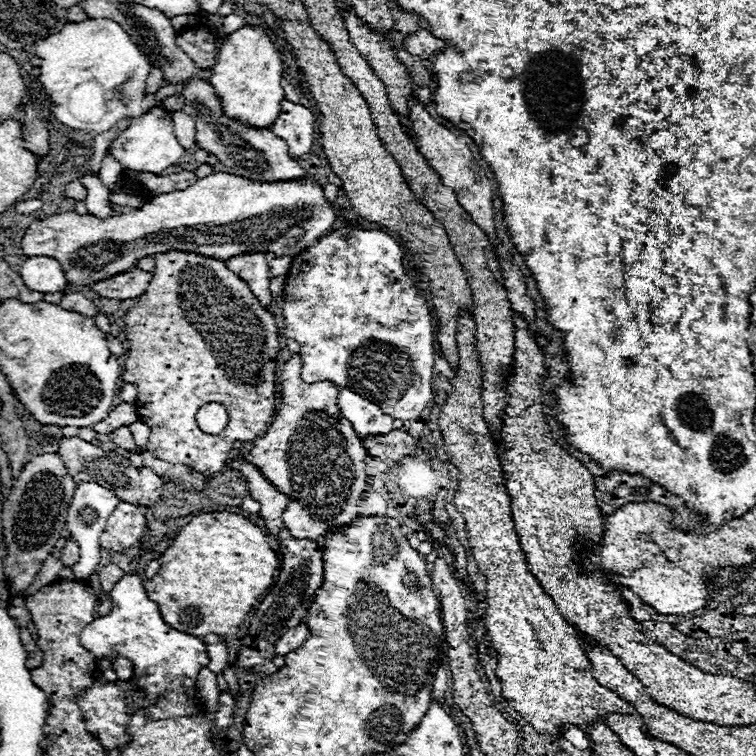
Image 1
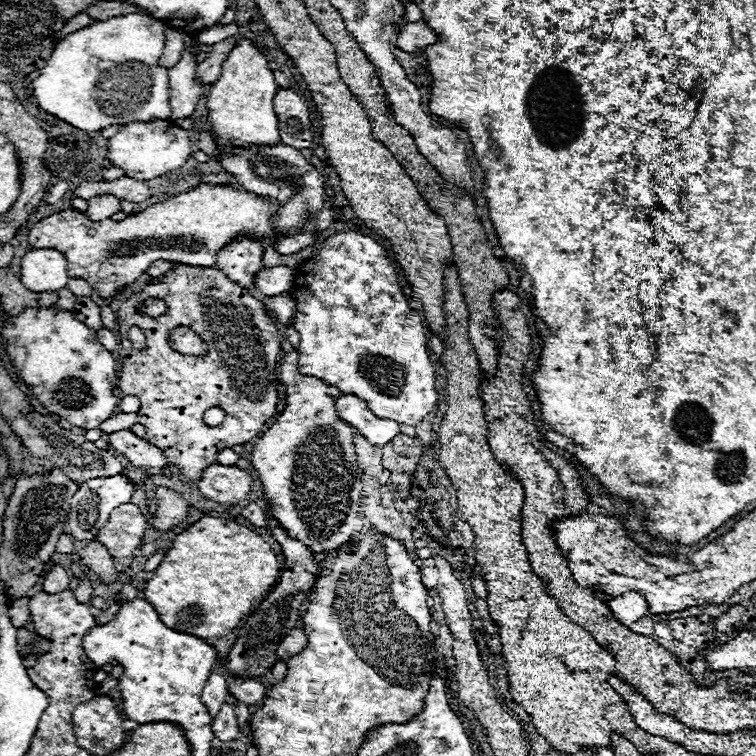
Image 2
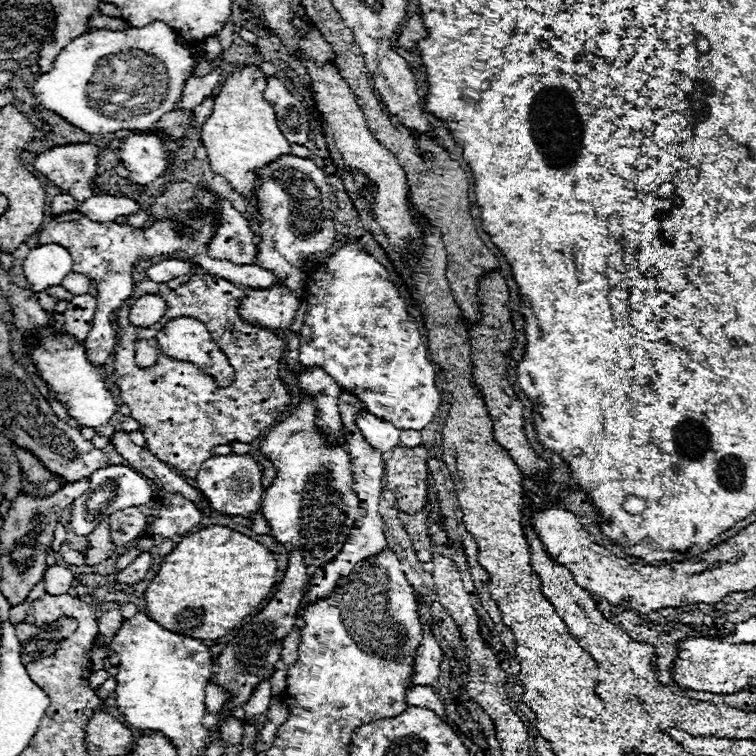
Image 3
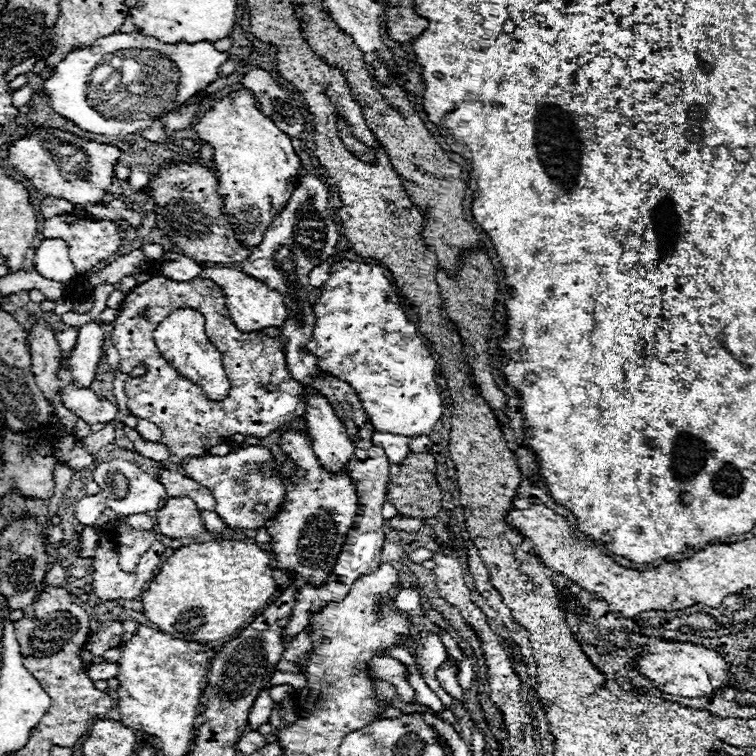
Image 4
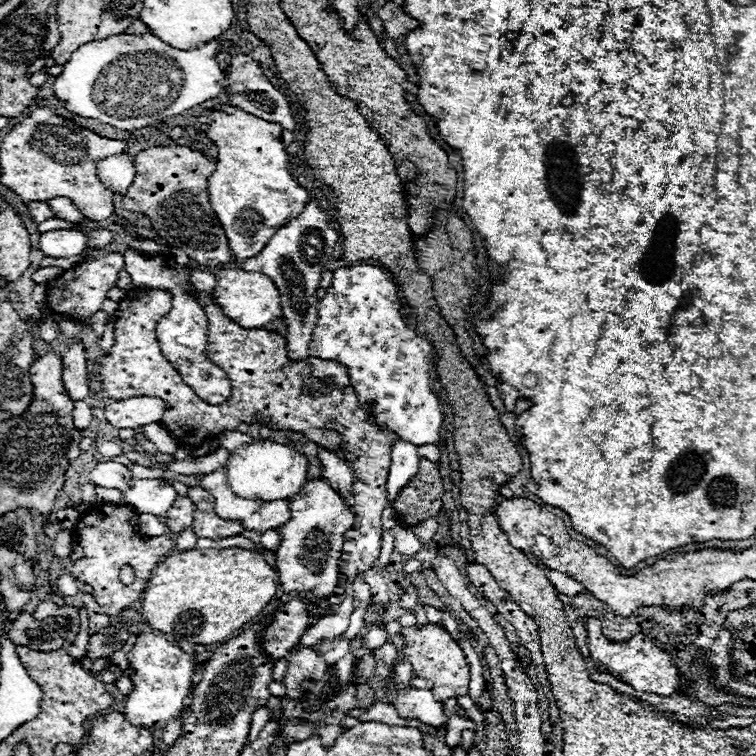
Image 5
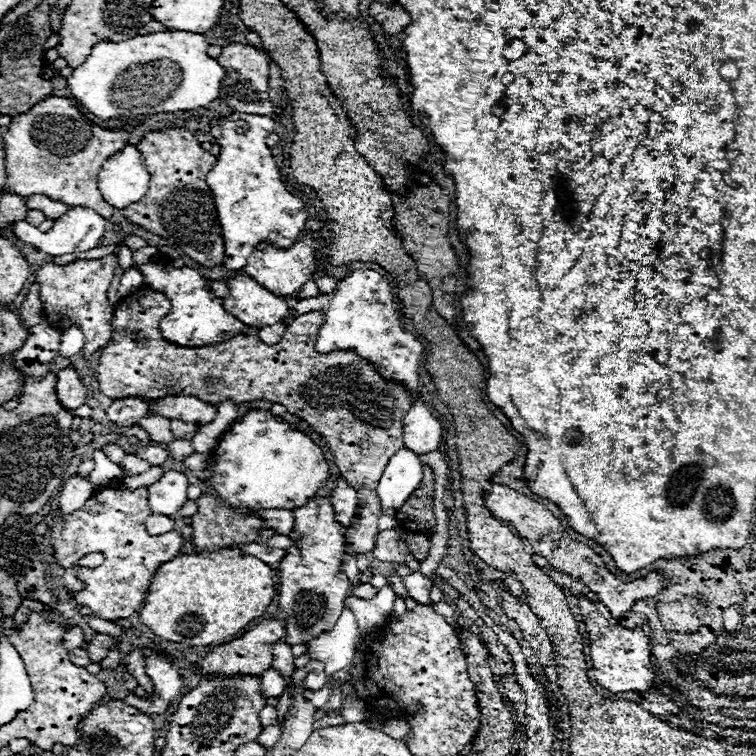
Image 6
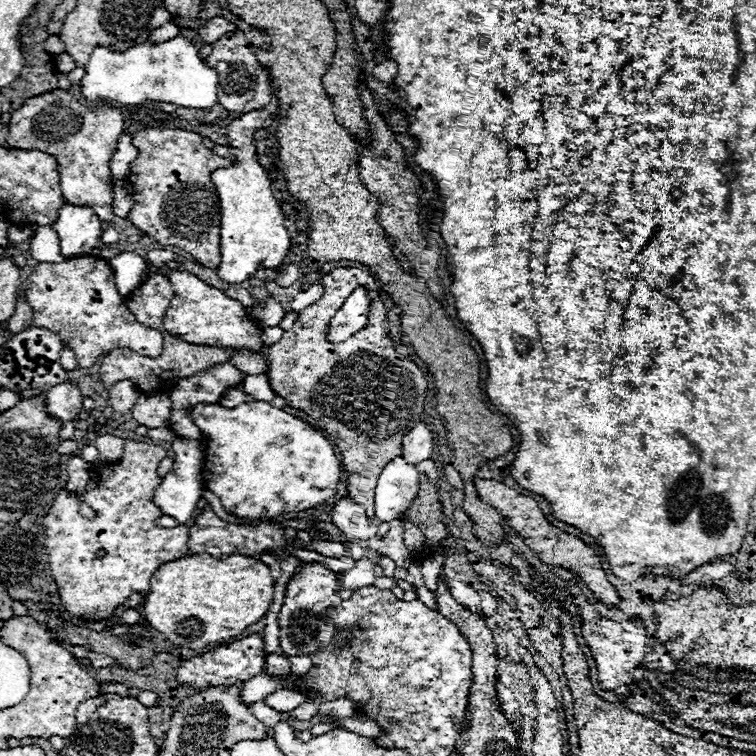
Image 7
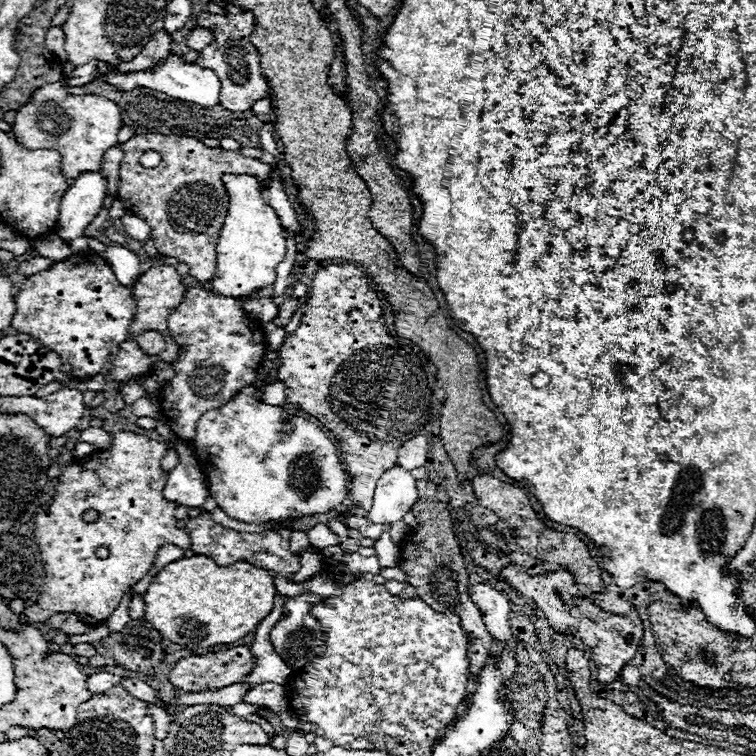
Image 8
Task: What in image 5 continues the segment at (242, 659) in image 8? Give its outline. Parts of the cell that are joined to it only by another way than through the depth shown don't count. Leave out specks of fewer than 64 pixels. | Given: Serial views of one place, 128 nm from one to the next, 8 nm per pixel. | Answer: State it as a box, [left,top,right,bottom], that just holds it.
[262,598,320,660]

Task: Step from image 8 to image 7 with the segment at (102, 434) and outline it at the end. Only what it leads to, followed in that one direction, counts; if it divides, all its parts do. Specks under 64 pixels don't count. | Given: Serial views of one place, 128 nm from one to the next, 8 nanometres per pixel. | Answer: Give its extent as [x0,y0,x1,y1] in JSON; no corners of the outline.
[90,434,124,466]

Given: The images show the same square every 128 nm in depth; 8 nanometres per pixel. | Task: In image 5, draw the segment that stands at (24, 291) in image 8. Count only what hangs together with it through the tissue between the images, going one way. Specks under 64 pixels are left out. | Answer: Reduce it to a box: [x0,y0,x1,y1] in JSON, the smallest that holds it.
[46,254,124,318]

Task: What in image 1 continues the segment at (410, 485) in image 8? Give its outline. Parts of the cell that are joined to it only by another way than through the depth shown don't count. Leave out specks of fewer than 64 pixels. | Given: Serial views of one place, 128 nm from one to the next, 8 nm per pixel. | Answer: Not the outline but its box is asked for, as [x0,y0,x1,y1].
[338,388,394,436]

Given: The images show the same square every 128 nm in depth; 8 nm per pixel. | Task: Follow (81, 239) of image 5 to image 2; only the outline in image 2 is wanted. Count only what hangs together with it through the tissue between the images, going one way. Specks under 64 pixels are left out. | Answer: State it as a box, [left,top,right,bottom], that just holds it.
[20,248,68,292]

